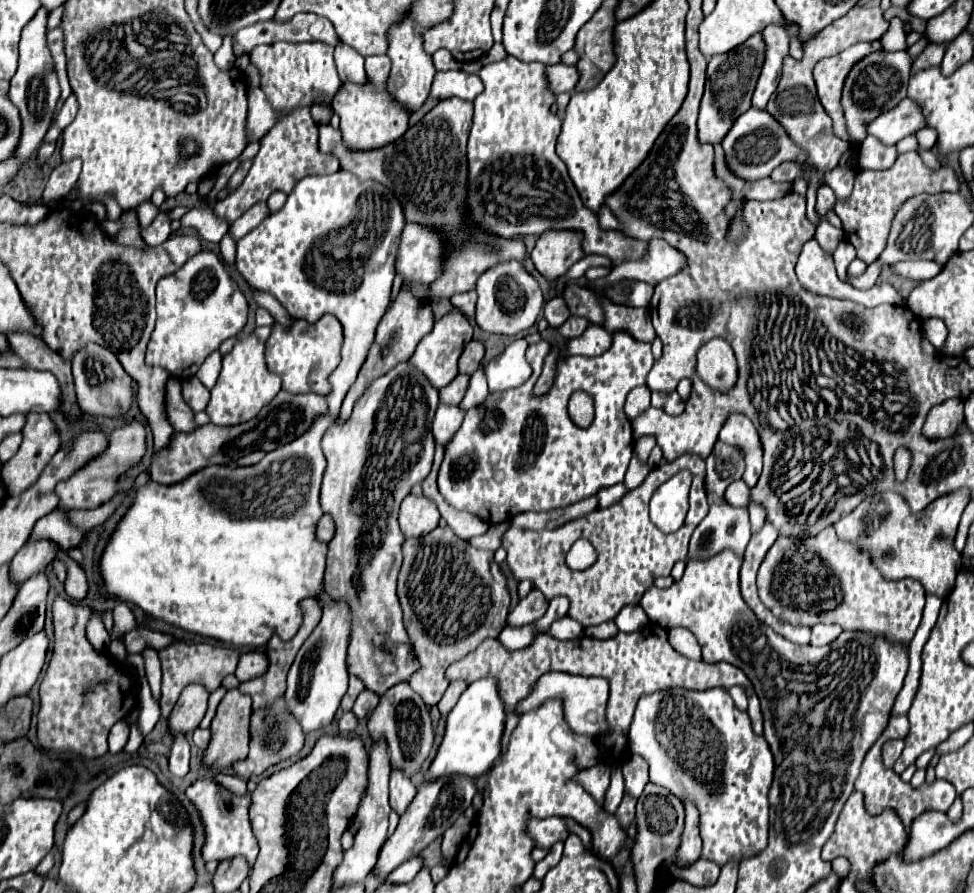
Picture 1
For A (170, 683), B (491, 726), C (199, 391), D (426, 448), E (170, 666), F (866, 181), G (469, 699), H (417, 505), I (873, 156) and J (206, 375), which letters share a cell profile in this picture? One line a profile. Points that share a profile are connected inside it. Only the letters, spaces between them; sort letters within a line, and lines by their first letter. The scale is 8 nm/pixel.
A E
B G
C
D
F
H
I
J

